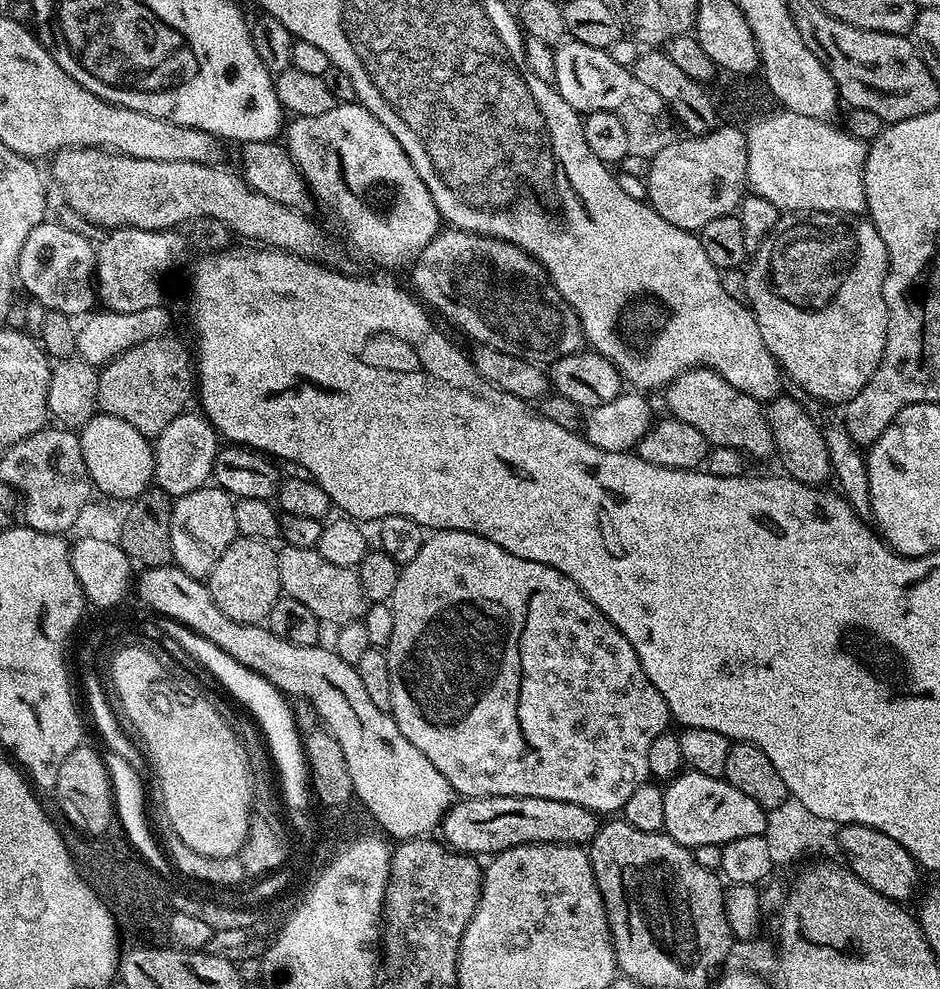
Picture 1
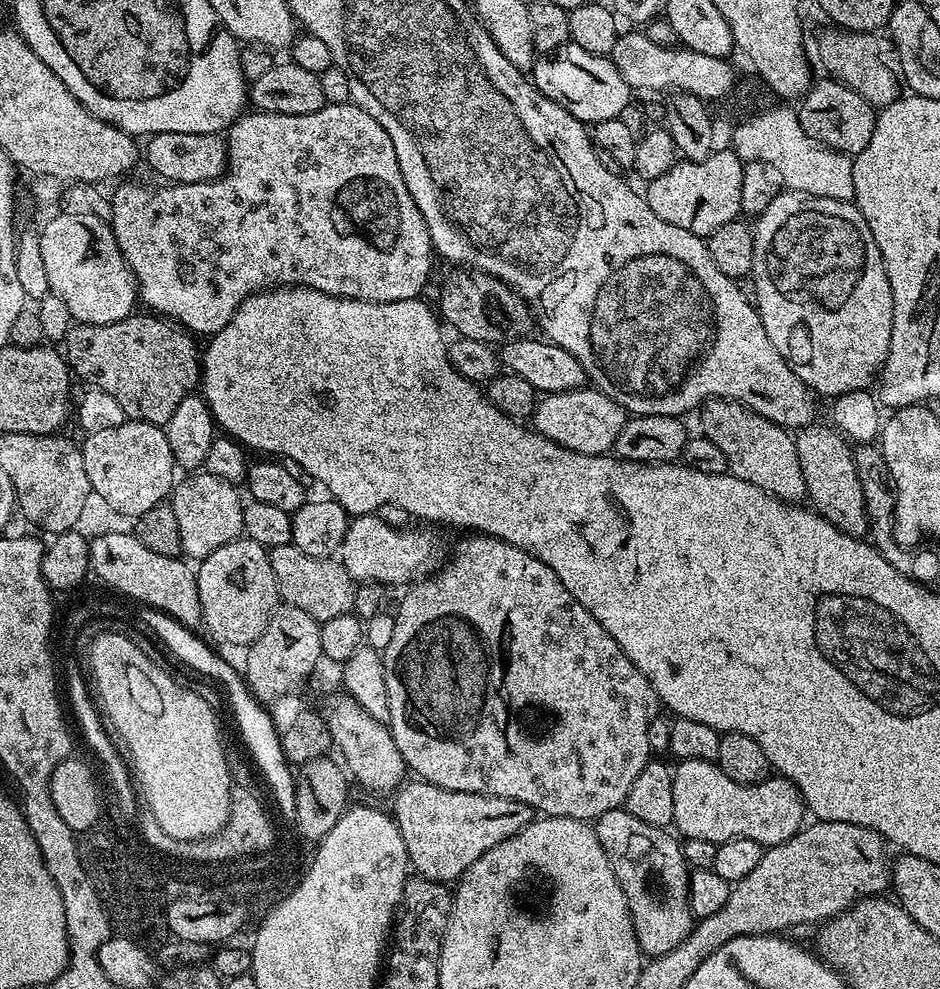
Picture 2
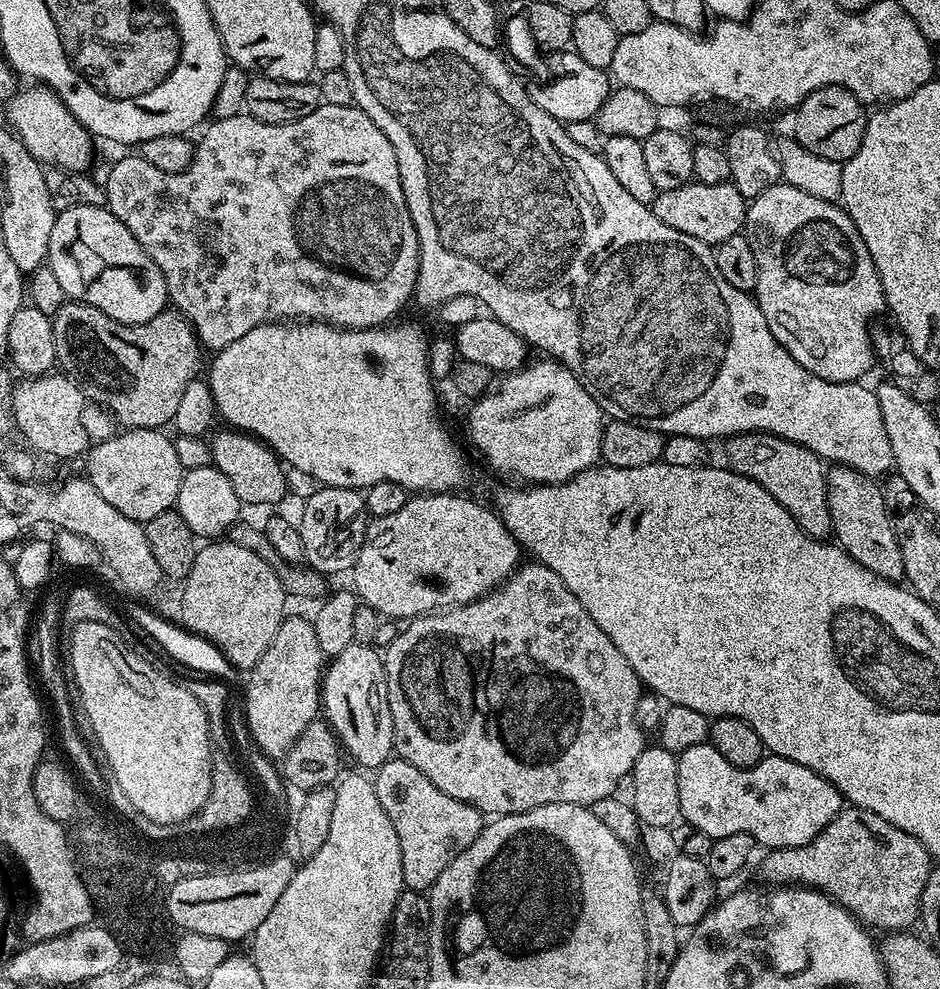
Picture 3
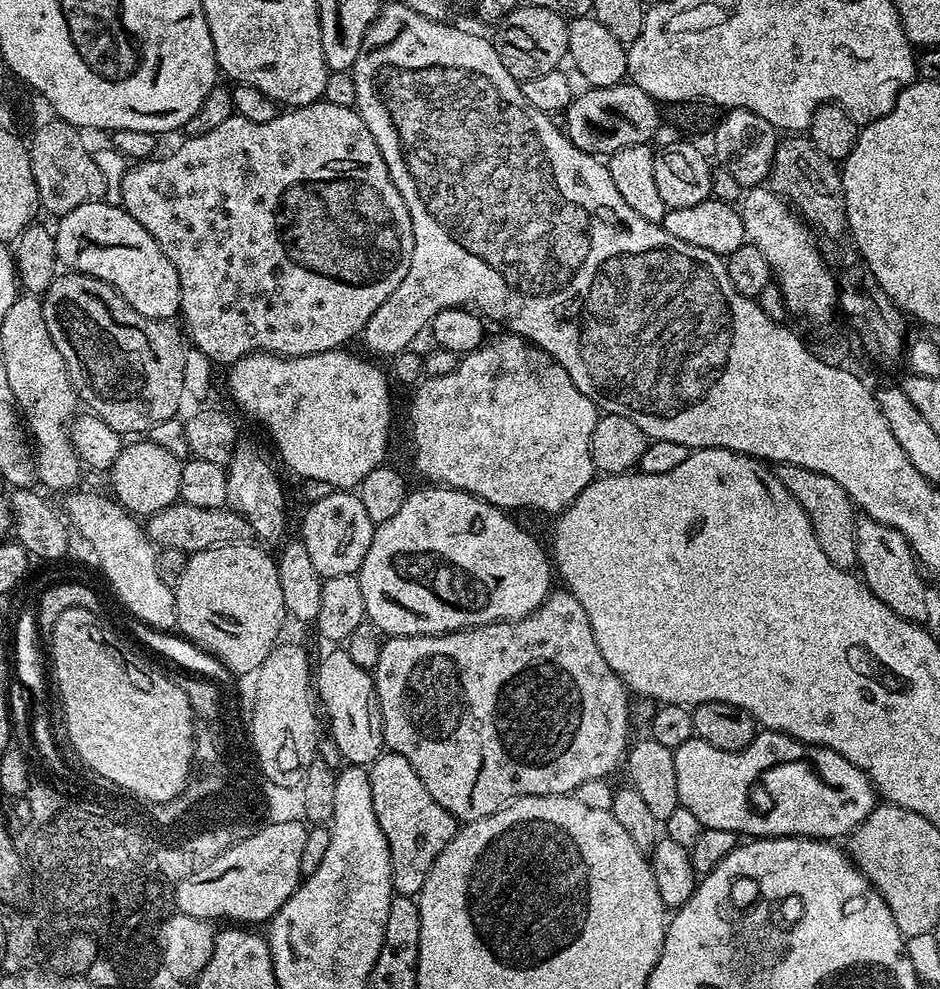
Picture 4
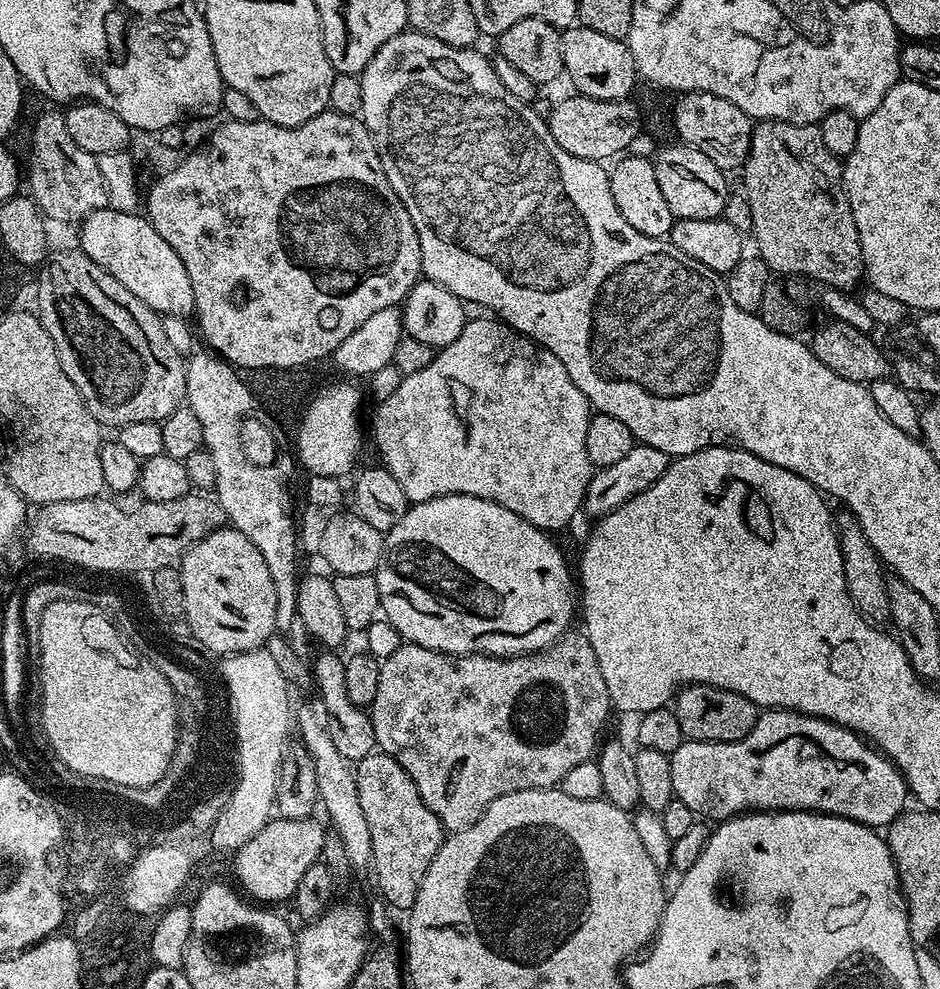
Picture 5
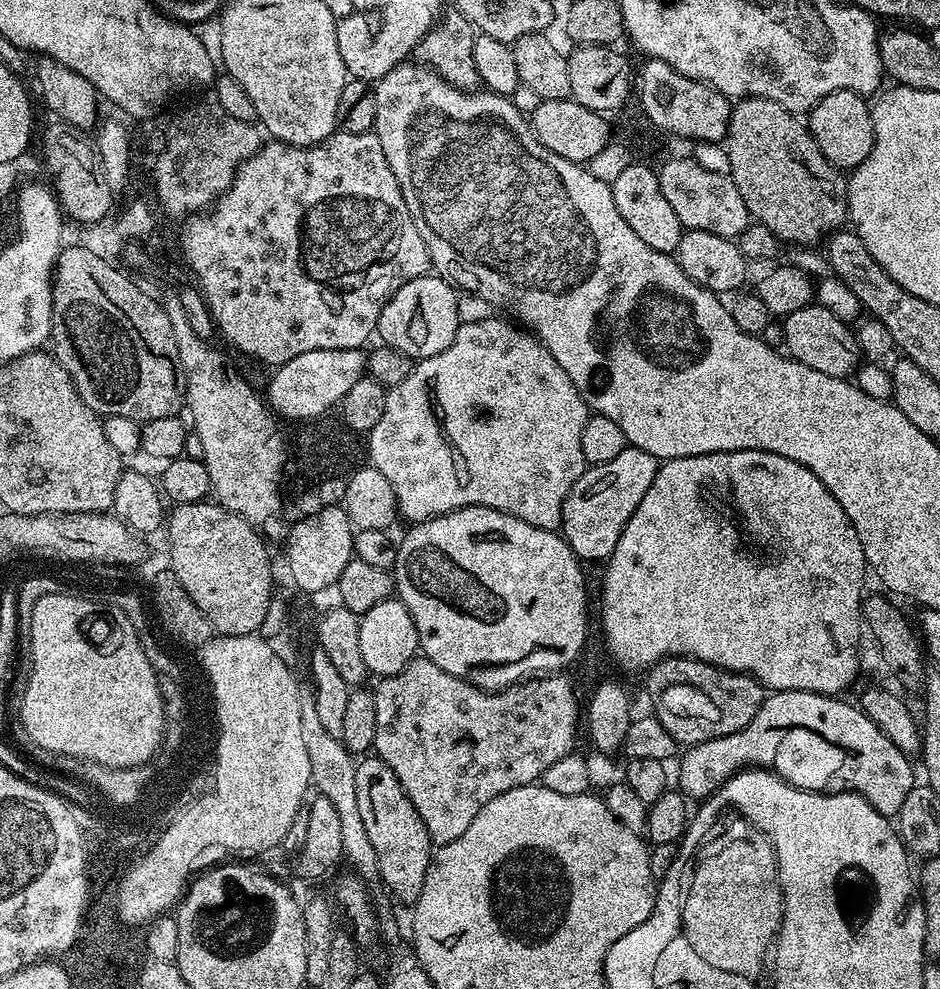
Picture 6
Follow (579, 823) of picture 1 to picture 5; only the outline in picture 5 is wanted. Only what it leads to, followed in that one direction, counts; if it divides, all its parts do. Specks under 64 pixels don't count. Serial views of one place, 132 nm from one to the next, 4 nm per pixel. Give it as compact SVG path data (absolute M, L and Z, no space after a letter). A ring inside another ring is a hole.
M373 750L366 758L355 761L354 775L357 782L358 801L361 803L362 813L366 816L366 823L370 830L370 846L372 847L372 861L370 872L376 875L376 888L380 891L379 899L389 909L404 908L411 909L418 886L430 866L434 862L434 854L444 844L446 829L440 823L440 819L422 802L418 794L418 786L402 770L402 766L393 756L387 756L385 752Z

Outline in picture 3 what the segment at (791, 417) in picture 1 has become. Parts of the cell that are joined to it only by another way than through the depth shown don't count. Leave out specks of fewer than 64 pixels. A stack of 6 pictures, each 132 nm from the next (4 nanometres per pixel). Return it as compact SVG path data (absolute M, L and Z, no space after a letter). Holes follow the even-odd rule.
M845 464L827 469L828 509L832 518L832 536L835 543L866 570L878 574L883 580L904 580L902 550L894 534L892 514L884 501L883 487L873 477L862 474Z

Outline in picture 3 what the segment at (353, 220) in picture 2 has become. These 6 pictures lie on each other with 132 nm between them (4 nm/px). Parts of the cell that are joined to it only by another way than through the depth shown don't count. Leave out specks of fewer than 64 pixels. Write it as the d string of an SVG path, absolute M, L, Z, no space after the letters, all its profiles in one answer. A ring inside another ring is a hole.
M321 103L320 108L314 110L314 114L306 114L306 118L298 118L294 122L271 124L270 122L262 122L253 116L241 114L234 118L213 119L204 130L204 137L200 141L198 139L195 141L192 161L186 170L182 170L178 174L170 174L166 170L157 170L154 166L150 166L150 162L143 160L139 154L132 154L132 156L122 157L116 165L113 163L109 167L108 179L103 181L103 186L106 207L112 211L114 218L118 218L118 222L122 222L126 226L126 230L130 230L130 234L134 234L134 238L138 238L142 250L146 250L146 254L150 254L150 258L154 258L158 270L162 270L162 278L166 278L169 301L174 305L175 311L179 312L196 329L196 335L205 349L219 350L230 346L230 342L238 342L238 338L242 338L242 334L250 334L250 330L254 330L259 324L269 322L319 322L334 324L337 328L378 328L395 321L399 317L396 315L403 310L404 303L407 300L413 299L416 290L416 279L420 269L420 239L416 233L414 222L410 218L410 210L406 206L394 146L390 146L390 138L386 138L386 134L382 134L382 130L378 130L378 126L374 126L374 122L363 110L355 106L330 106Z

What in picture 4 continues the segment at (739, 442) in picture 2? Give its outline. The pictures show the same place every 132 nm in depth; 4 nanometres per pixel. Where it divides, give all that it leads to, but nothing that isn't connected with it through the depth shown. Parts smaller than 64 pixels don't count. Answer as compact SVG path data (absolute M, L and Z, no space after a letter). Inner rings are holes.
M777 464L774 471L782 486L786 486L786 490L790 490L794 498L798 498L798 506L806 510L814 526L818 546L826 550L826 558L830 558L830 562L834 562L834 566L839 568L855 569L858 564L858 542L856 541L858 509L846 494L846 490L842 490L842 486L834 482L834 478L826 478L826 474L806 470L806 466Z

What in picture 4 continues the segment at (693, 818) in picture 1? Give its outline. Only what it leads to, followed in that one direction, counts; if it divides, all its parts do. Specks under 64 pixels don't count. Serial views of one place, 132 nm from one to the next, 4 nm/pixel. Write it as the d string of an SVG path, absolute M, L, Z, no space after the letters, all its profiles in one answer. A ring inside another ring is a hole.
M757 731L755 738L750 742L750 746L746 746L743 752L718 750L718 746L710 746L710 742L702 742L695 738L690 742L682 742L682 746L678 746L674 750L674 774L678 777L680 807L690 810L690 814L694 814L694 818L698 818L698 822L702 822L705 828L730 830L740 838L804 836L808 840L836 842L839 841L839 836L844 838L855 832L856 827L876 809L878 803L878 793L872 787L872 781L868 779L866 773L858 770L858 766L854 766L854 762L842 758L834 750L830 750L829 748L820 748L817 744L803 744L801 740L795 740L793 736L788 736L785 732Z

